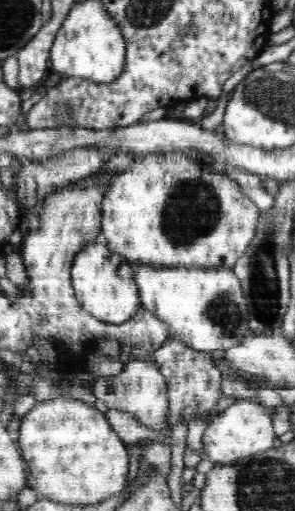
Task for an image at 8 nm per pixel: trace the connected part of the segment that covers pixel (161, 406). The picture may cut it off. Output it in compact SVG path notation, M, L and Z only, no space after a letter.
M154 355L145 358L134 358L125 364L125 369L118 375L99 377L93 380L91 393L101 399L108 409L116 409L135 416L136 421L157 432L163 431L167 425L169 413L168 384L161 374Z

